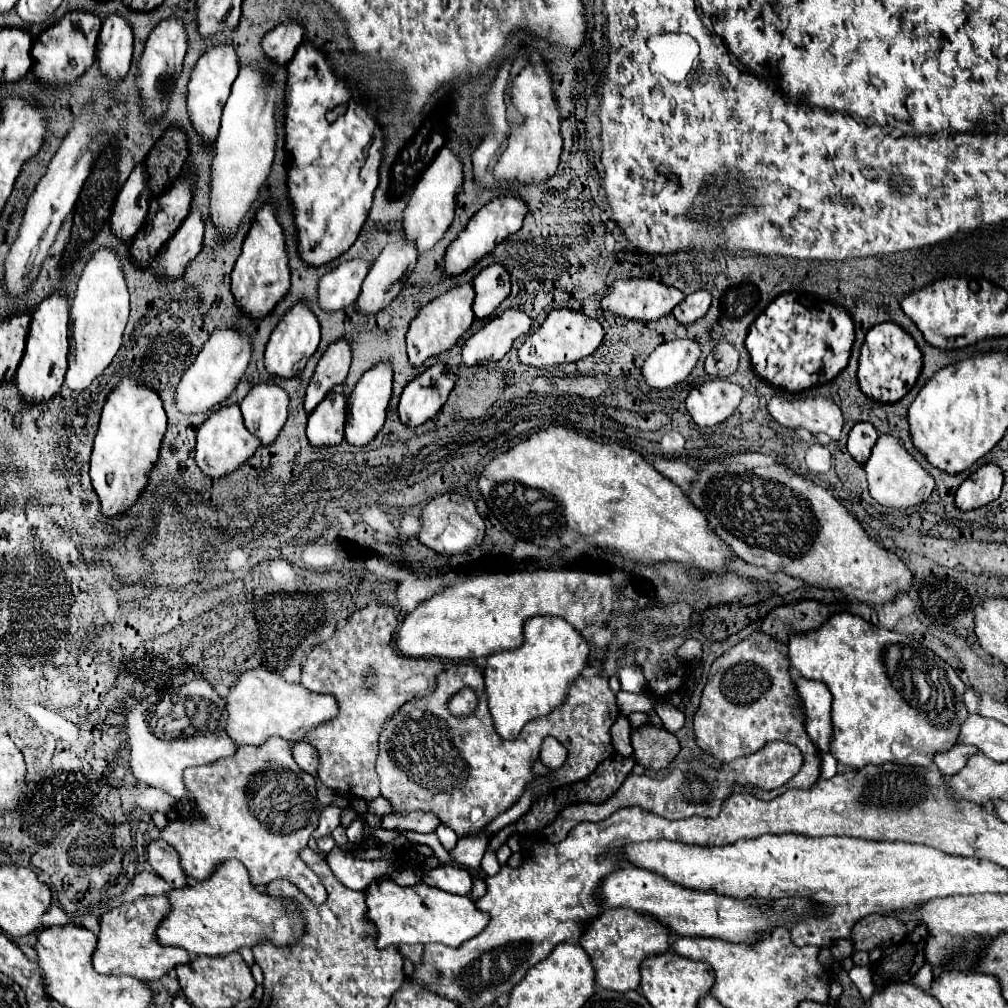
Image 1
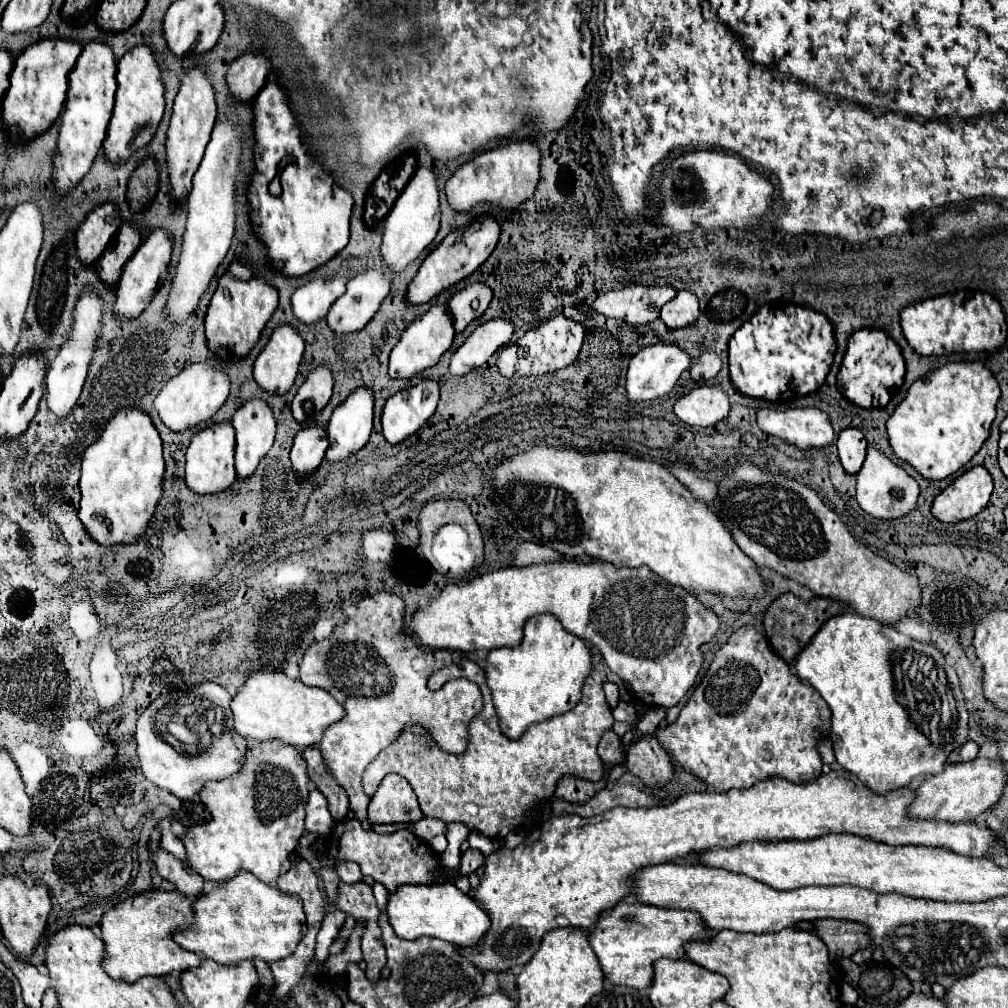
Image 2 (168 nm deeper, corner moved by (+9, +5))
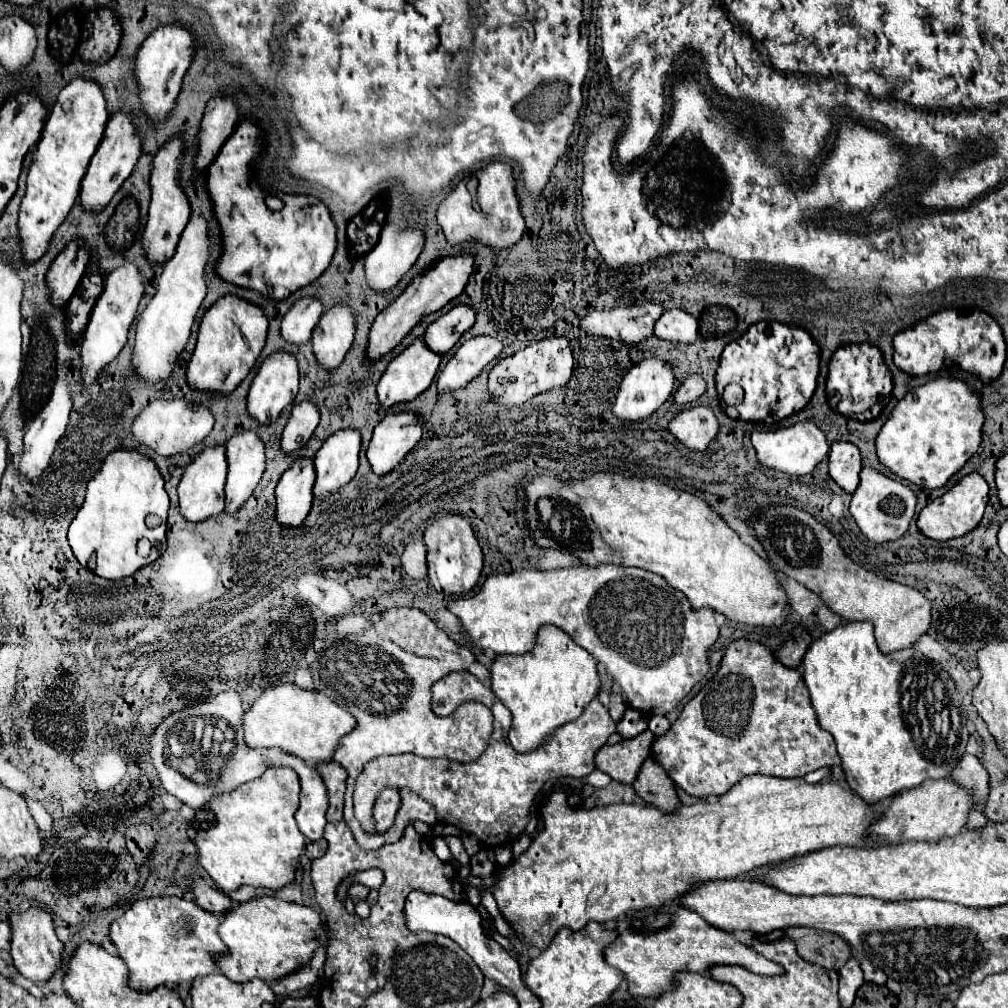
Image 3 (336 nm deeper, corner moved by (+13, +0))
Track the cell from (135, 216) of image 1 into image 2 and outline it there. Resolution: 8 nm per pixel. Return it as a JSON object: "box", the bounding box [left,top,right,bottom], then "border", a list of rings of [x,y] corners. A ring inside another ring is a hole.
{"box":[76,204,122,266],"border":[[[102,204],[92,210],[76,234],[76,250],[82,266],[92,266],[114,234],[120,230],[122,218],[118,216],[118,208],[112,204]]]}

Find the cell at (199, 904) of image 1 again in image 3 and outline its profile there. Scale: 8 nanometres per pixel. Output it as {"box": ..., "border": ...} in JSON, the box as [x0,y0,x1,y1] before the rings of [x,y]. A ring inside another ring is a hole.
{"box":[214,895,328,983],"border":[[[272,895],[254,897],[246,903],[234,905],[222,917],[218,927],[220,939],[226,943],[228,951],[224,955],[214,955],[218,969],[236,983],[246,983],[254,977],[270,983],[284,975],[290,975],[304,963],[312,959],[312,953],[328,943],[328,933],[322,929],[320,915],[300,903],[284,901]]]}

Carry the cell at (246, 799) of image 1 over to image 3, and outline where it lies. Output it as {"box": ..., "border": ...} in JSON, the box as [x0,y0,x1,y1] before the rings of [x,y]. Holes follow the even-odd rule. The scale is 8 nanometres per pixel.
{"box":[194,767,304,893],"border":[[[268,767],[262,777],[236,787],[230,793],[214,795],[200,811],[196,811],[194,825],[196,825],[196,853],[198,865],[216,881],[216,885],[230,893],[240,885],[252,885],[258,889],[282,889],[284,885],[294,881],[294,871],[298,857],[304,849],[304,835],[300,833],[294,813],[298,809],[298,773],[290,767]]]}

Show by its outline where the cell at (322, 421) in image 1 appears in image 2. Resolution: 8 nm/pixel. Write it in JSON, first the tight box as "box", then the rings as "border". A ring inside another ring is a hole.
{"box":[290,426,328,478],"border":[[[308,426],[302,432],[298,432],[290,452],[294,474],[298,478],[308,478],[322,464],[326,448],[328,448],[328,436],[324,428]]]}

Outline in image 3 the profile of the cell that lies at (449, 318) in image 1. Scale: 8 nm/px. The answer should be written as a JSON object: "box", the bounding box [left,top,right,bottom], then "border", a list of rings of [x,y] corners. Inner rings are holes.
{"box":[378,337,440,407],"border":[[[416,337],[410,347],[406,347],[400,355],[396,355],[388,363],[386,371],[382,373],[382,377],[378,381],[378,399],[380,399],[382,407],[390,407],[394,403],[406,403],[406,401],[416,399],[422,391],[426,391],[430,387],[432,379],[436,377],[438,365],[440,365],[440,355],[434,353],[432,349],[428,349],[428,345],[422,337]]]}

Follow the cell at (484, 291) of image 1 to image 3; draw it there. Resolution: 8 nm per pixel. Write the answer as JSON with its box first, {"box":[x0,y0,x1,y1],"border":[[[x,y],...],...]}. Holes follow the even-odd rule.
{"box":[424,305,476,353],"border":[[[456,305],[446,315],[438,317],[424,333],[426,345],[434,353],[448,353],[458,339],[476,323],[476,311],[470,305]]]}

